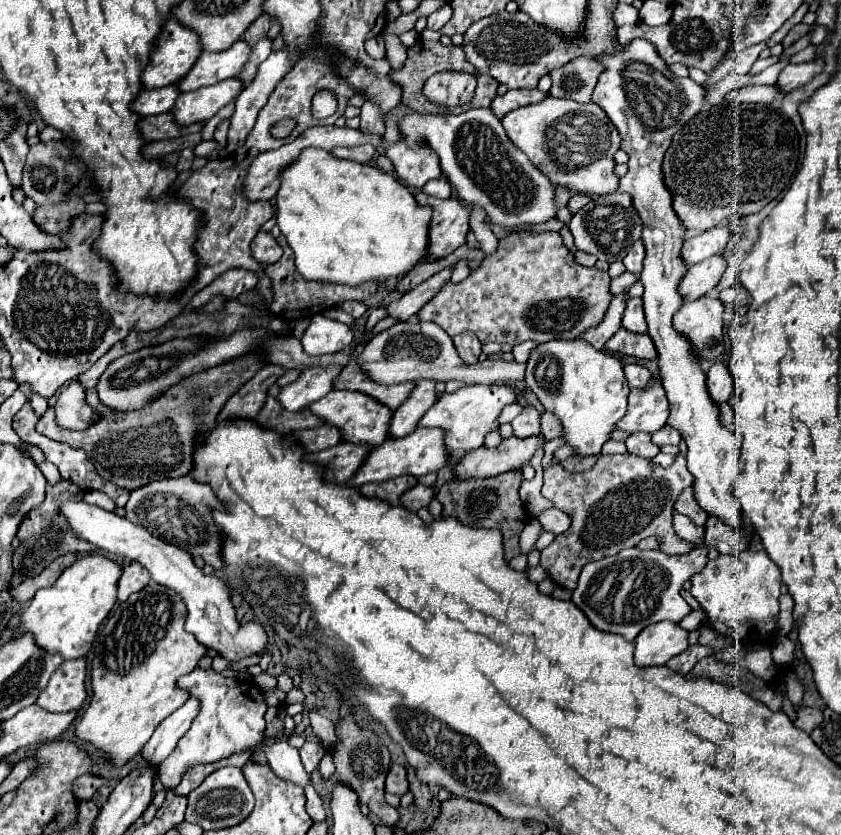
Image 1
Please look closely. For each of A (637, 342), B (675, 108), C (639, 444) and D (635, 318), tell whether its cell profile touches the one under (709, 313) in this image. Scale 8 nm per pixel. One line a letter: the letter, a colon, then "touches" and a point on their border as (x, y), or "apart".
A: apart
B: touches (684, 335)
C: apart
D: apart

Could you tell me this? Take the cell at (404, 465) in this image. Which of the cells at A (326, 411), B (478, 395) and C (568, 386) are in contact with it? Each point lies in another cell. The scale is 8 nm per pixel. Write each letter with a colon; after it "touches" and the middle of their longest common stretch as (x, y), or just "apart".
A: touches (381, 443)
B: touches (445, 435)
C: apart

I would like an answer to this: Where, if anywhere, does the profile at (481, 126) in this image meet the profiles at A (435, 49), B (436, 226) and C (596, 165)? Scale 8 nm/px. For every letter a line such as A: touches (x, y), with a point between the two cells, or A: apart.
A: touches (425, 114)
B: touches (462, 200)
C: touches (525, 154)

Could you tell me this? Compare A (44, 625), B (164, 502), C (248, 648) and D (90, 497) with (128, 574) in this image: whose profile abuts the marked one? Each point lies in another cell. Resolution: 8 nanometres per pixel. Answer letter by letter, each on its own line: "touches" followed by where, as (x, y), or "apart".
A: touches (117, 583)
B: apart
C: touches (143, 566)
D: apart

